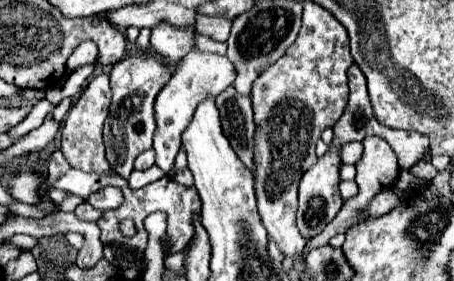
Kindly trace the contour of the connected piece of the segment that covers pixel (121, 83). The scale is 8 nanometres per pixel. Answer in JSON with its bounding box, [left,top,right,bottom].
[103,53,171,179]

